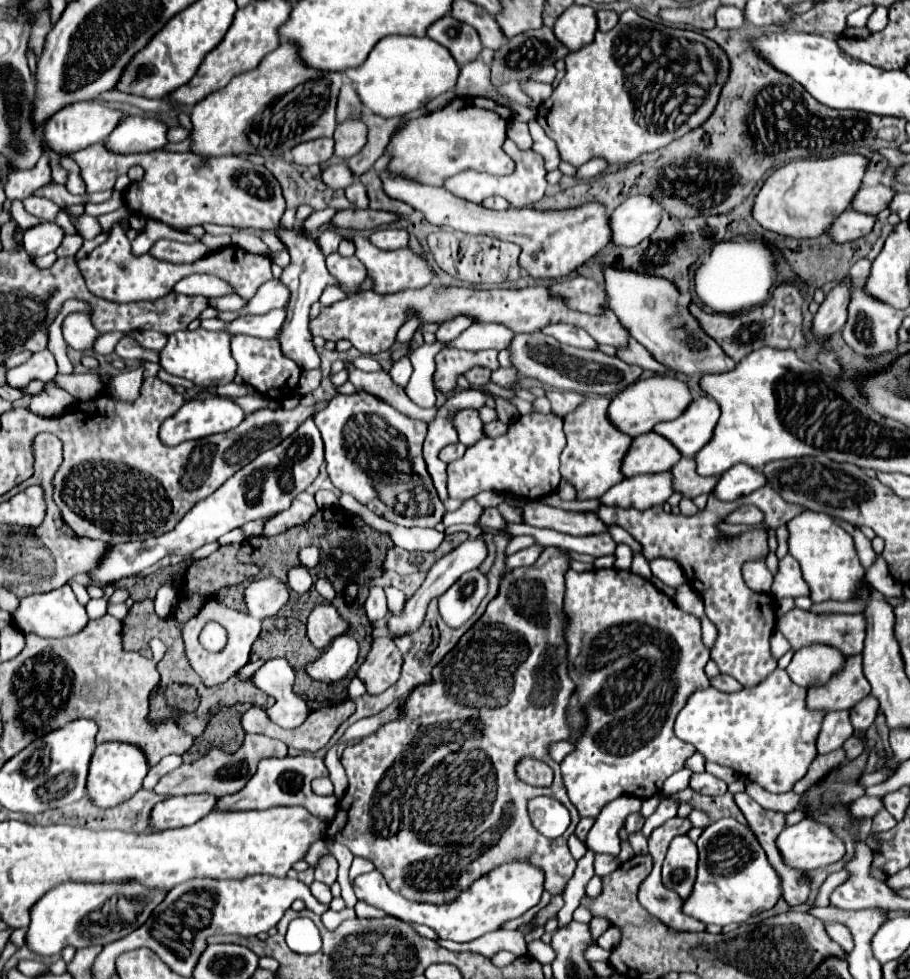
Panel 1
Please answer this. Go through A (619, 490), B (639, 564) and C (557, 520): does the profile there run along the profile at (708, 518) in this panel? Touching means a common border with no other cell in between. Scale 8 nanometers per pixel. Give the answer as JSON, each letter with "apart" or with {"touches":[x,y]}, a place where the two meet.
{"A":{"touches":[631,507]},"B":{"touches":[645,558]},"C":{"touches":[601,519]}}

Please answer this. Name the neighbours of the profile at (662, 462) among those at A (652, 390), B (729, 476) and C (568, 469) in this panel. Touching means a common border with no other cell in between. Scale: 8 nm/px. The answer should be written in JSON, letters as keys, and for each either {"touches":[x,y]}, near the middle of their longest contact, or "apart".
{"A":{"touches":[642,433]},"B":"apart","C":{"touches":[622,459]}}

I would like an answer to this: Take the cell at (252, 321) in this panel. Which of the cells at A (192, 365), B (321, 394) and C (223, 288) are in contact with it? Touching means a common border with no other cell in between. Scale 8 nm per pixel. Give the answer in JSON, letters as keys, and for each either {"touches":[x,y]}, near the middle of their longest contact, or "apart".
{"A":{"touches":[216,331]},"B":"apart","C":"apart"}

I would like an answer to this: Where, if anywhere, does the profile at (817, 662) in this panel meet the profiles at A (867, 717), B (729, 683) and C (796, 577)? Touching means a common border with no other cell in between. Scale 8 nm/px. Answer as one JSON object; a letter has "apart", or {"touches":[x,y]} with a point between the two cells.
{"A":"apart","B":"apart","C":"apart"}

